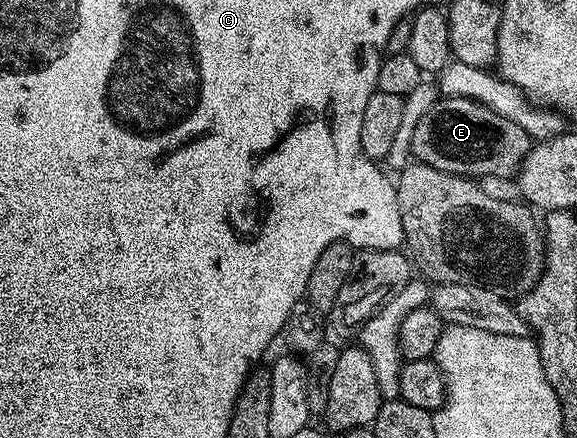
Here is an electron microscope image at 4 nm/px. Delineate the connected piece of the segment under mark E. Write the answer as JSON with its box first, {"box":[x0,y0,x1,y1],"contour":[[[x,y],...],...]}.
{"box":[412,97,534,181],"contour":[[[440,97],[430,113],[418,121],[412,153],[419,162],[439,171],[483,181],[515,176],[533,146],[534,140],[522,125],[514,125],[494,109],[466,97]]]}

